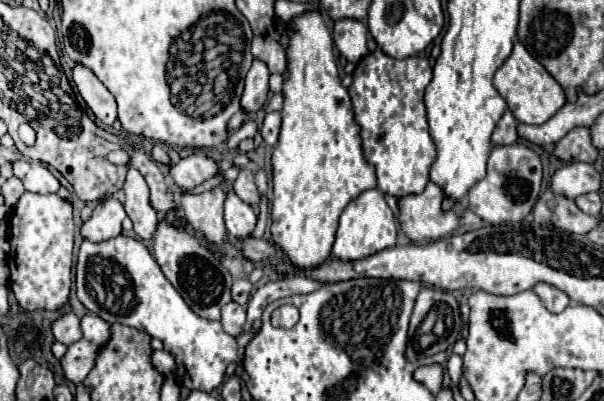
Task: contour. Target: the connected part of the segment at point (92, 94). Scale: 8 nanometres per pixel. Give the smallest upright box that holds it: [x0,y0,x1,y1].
[74,65,118,125]

